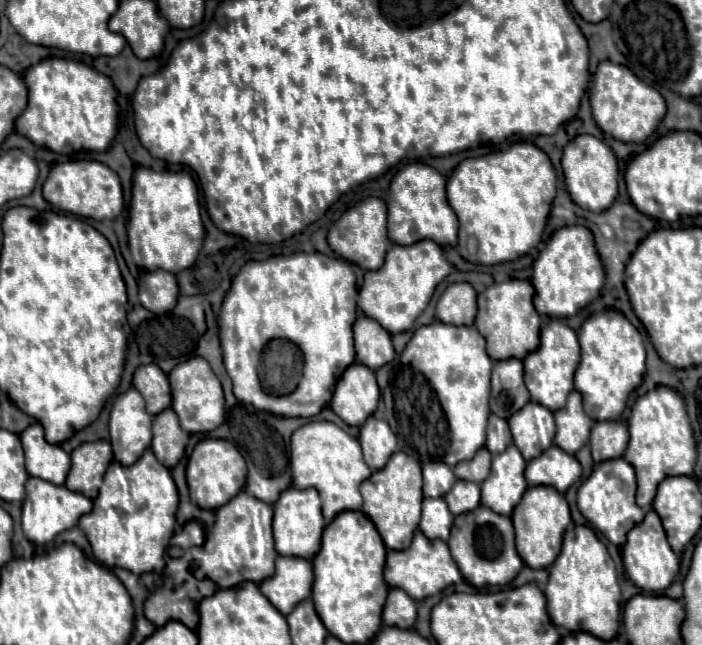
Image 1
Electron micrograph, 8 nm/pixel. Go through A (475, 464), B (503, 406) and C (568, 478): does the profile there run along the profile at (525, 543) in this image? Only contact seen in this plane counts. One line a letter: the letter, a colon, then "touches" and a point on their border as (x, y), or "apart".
A: apart
B: apart
C: touches (548, 486)

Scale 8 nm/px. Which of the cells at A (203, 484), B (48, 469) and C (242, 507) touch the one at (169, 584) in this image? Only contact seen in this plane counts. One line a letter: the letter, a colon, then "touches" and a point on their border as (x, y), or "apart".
A: apart
B: apart
C: touches (208, 580)

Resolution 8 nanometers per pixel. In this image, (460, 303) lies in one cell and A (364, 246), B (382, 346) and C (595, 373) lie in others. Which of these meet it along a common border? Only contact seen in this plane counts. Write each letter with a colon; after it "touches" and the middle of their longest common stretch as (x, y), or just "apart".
A: apart
B: apart
C: apart

